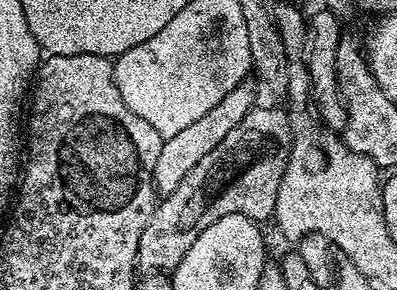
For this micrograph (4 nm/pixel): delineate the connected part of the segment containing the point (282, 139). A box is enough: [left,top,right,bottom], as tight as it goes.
[138,107,290,271]

